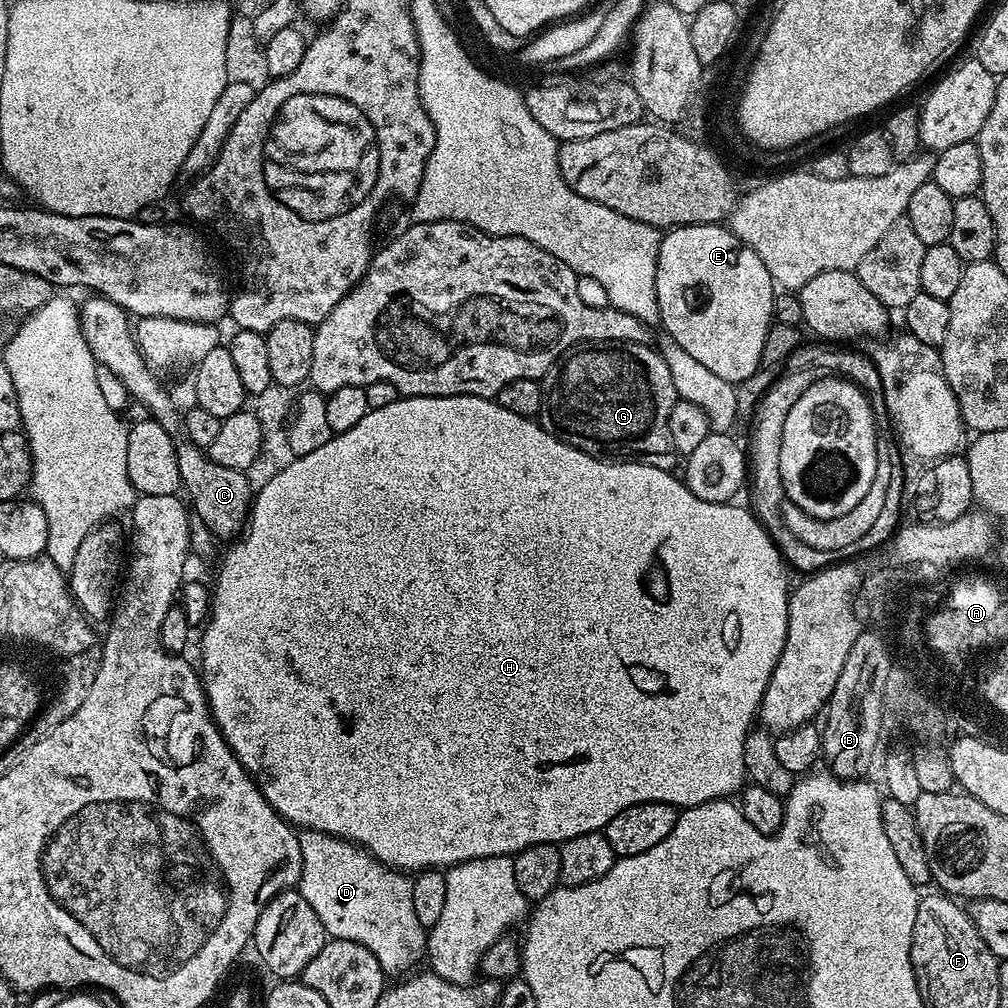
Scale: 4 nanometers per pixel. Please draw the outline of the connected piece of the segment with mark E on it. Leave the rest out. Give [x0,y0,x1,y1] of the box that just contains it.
[656,223,774,385]

